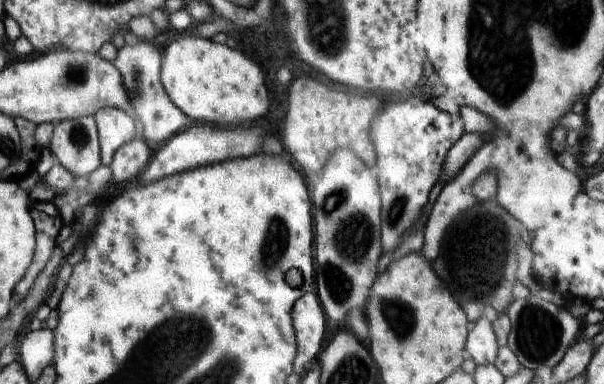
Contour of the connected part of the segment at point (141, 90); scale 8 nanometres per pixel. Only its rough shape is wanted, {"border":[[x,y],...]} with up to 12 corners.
{"border":[[152,41],[117,51],[140,136],[166,142],[190,124],[161,81]]}

